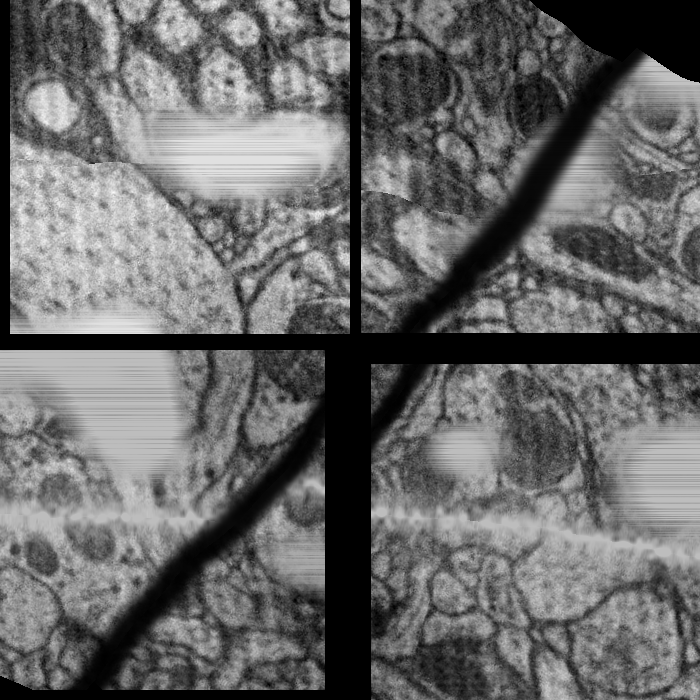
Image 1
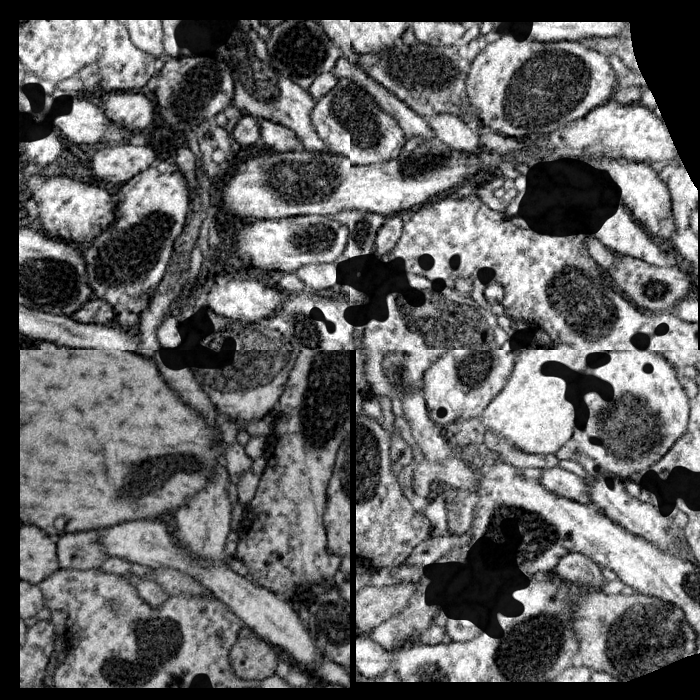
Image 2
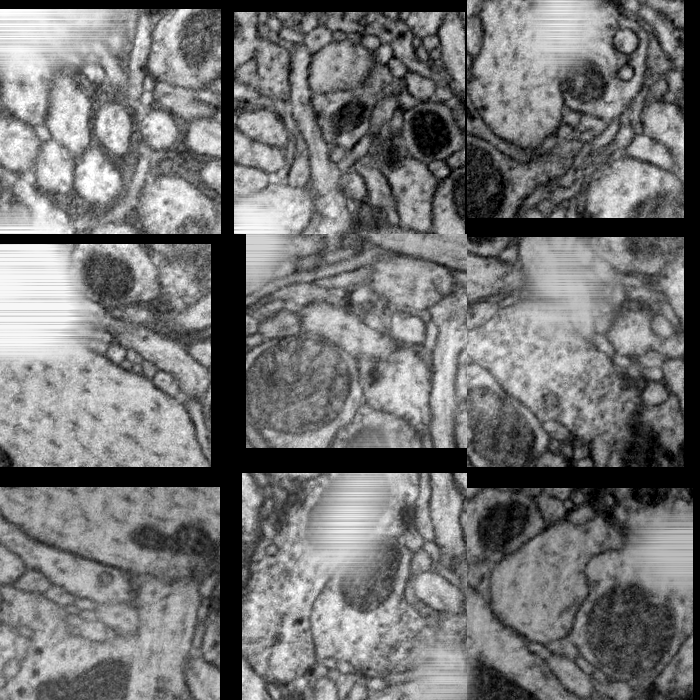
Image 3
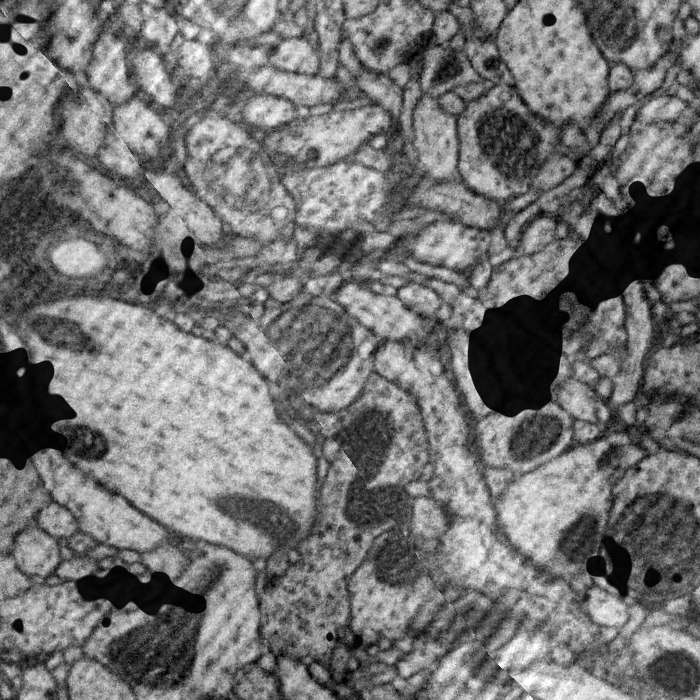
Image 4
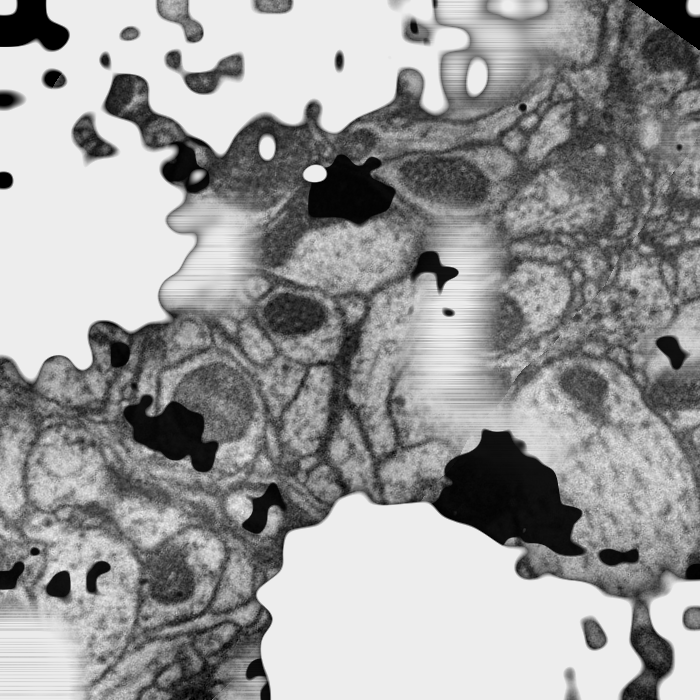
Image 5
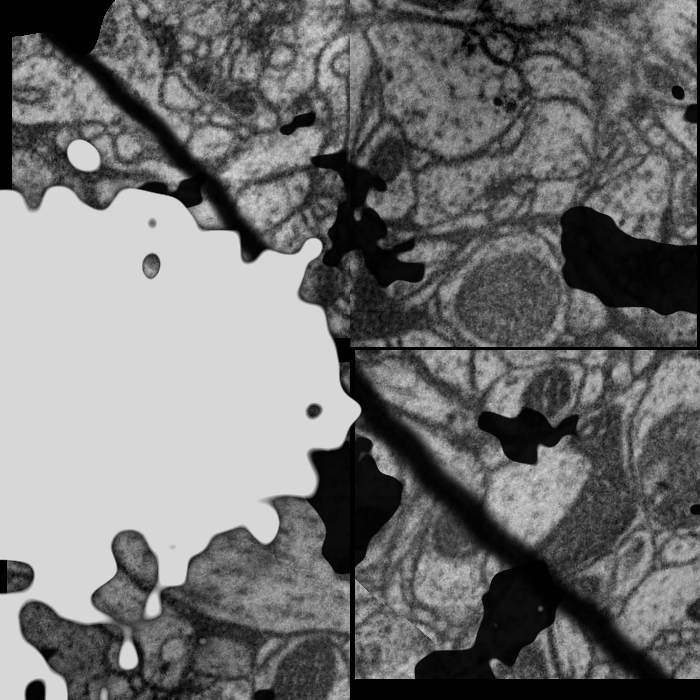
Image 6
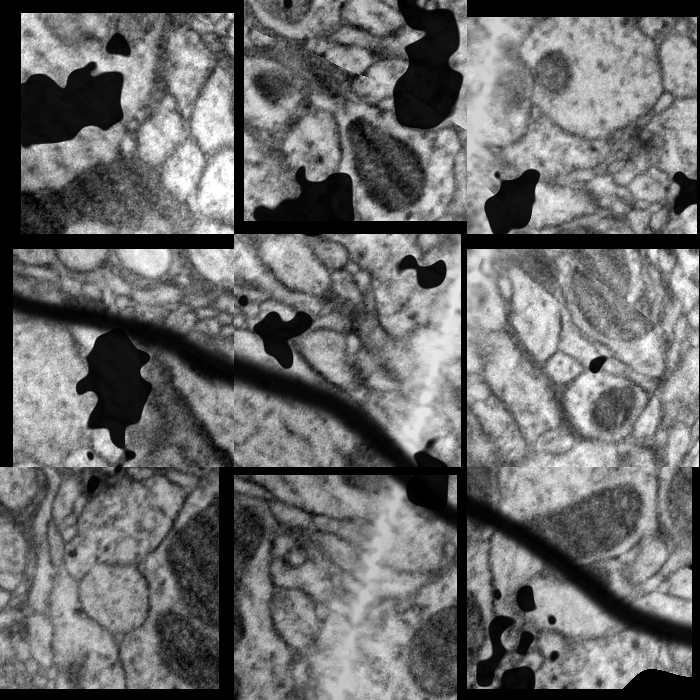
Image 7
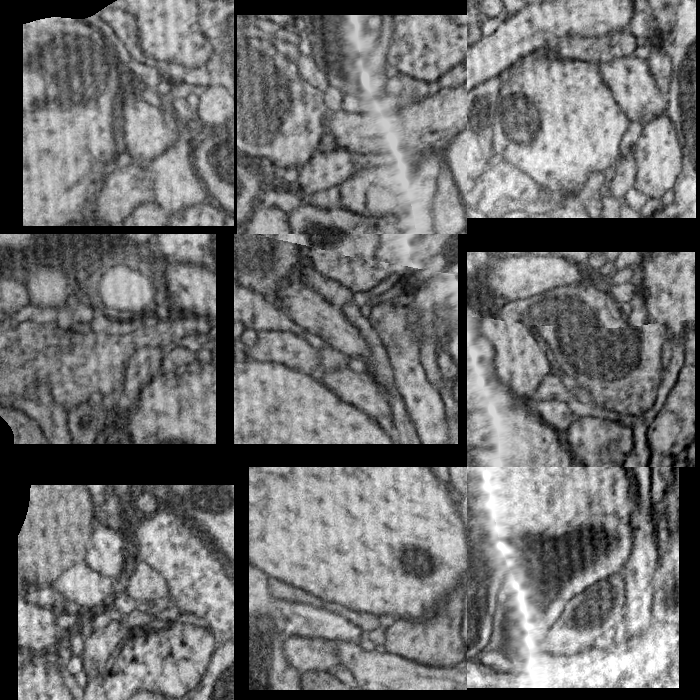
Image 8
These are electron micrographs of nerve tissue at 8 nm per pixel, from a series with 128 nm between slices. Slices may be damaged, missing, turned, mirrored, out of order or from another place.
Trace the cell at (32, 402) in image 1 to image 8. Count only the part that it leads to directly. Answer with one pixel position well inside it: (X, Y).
(107, 553)

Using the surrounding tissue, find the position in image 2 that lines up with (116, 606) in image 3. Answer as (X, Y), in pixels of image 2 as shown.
(149, 564)

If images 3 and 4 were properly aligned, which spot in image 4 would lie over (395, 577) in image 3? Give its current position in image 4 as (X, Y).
(408, 513)

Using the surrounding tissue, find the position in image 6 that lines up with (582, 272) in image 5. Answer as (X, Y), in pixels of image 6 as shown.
(439, 624)

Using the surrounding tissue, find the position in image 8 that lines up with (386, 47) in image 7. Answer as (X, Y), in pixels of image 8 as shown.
(353, 157)

